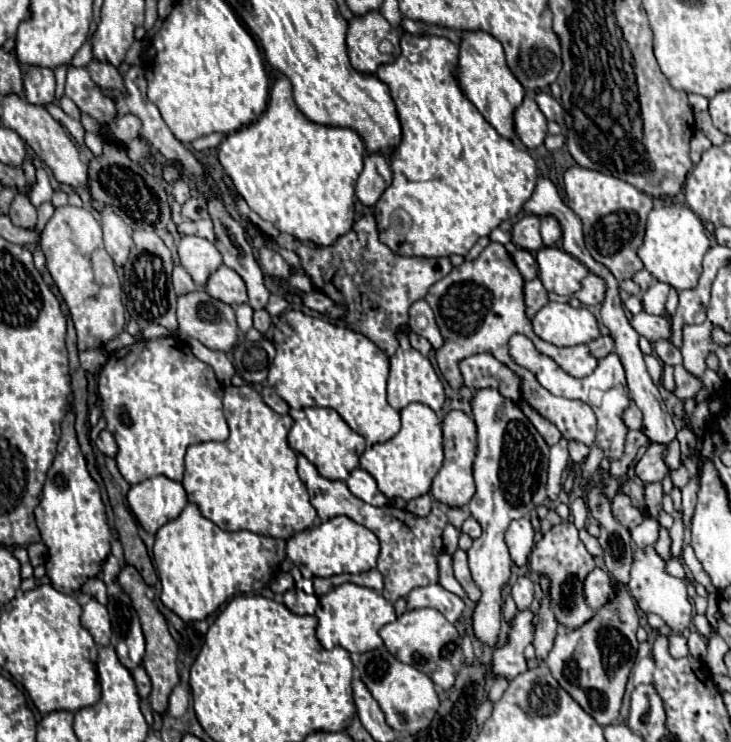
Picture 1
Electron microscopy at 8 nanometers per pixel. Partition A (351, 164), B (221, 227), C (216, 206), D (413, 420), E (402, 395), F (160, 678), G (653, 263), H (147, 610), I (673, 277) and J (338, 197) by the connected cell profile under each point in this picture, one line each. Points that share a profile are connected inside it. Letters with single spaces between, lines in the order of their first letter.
A J
B C
D
E
F H
G I

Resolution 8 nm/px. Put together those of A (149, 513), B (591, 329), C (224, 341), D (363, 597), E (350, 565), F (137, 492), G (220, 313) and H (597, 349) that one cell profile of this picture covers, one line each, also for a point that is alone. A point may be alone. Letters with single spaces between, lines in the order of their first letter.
A F
B
C G
D
E
H

